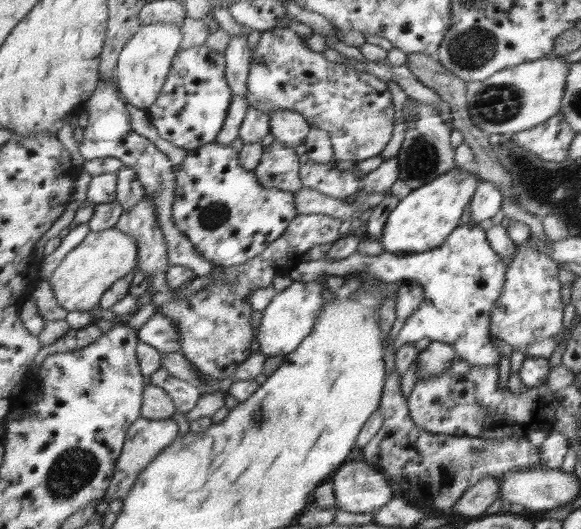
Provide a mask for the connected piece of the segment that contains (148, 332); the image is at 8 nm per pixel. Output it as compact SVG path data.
M156 313L139 330L139 340L158 349L162 354L181 351L181 339L175 323L165 314Z

